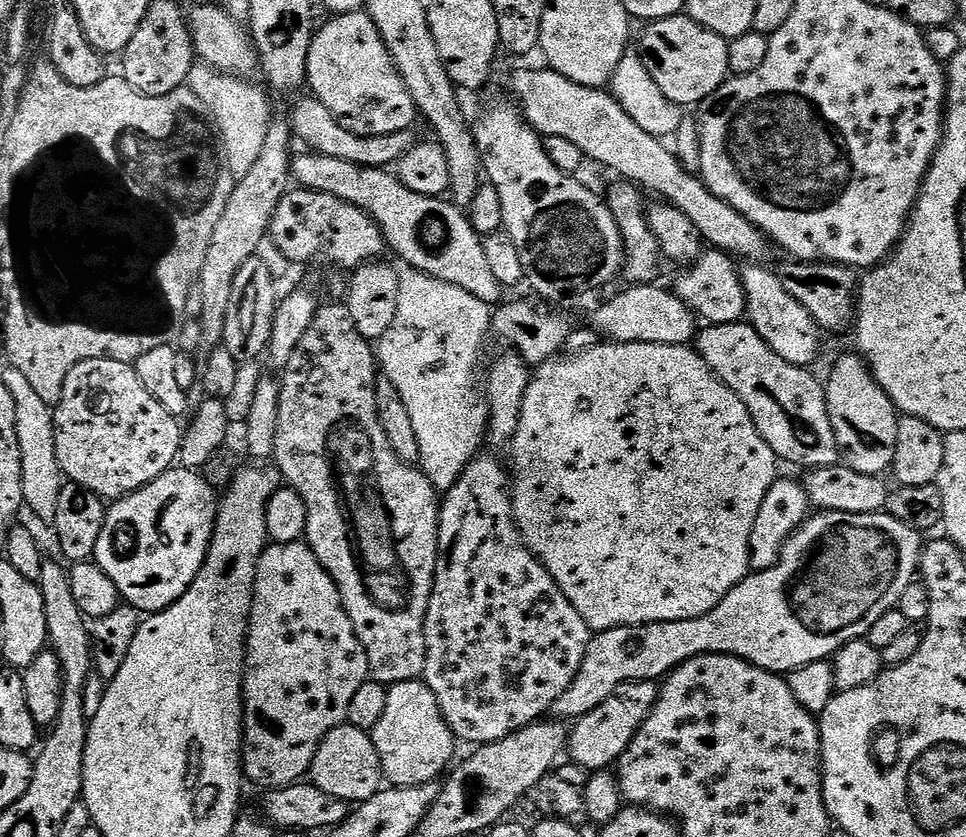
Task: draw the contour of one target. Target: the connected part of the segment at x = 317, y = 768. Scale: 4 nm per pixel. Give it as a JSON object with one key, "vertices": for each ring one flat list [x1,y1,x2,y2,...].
{"vertices":[[347,722,332,728,314,754,310,780,326,790,326,794,334,794,334,798,349,802,369,800,382,787,380,759,371,735]]}

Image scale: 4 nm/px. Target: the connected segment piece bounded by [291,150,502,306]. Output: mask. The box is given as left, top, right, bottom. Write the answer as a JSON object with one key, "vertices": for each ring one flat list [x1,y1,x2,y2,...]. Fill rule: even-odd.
{"vertices":[[311,150,301,153,301,156,293,155,291,164,291,179,299,187,309,188,311,192,325,192,358,206,384,231,387,245,408,263,405,265,409,269,450,282,489,306,501,303,502,285,486,263,484,241,474,230,465,209,457,208,448,198,418,194,401,184,399,175,392,173,391,176,391,171,383,168,358,166]]}

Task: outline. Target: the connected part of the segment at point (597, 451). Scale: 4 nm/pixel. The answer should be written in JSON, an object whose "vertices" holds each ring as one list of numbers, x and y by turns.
{"vertices":[[601,342,596,348,586,349,584,352,575,353,571,358,568,358,572,360,564,359,553,358,547,364,541,364,535,369,534,375,528,382,526,398,522,402,520,425,516,435,510,441,512,452,516,455,512,460,512,464,510,463,510,472,514,477,514,483,510,488,512,512,516,515,516,524,520,527,520,533,528,544,528,549,540,559,542,566,546,566,546,570,552,575,554,582,558,582,562,594,566,594,566,598,570,598,574,610,578,610,578,614,582,614,586,626,591,628,593,633,605,632,611,628,621,628,631,624,682,622,686,618,702,618,702,614,710,614,710,610,714,610,714,606,718,606,718,602,722,602,722,598,726,598,726,594,730,594,730,590,734,590,734,586,741,584,750,575,752,566,750,562,750,530,754,530,754,518,758,518,758,509,762,506,762,498,766,498,770,486,778,479,778,472,776,472,778,457,774,454,774,450,770,450,766,438,762,438,758,426,754,426,754,418,750,418,750,410,746,410,742,398,738,398,738,394,734,390,730,390,730,386,726,386,724,381,715,376,712,367,700,357,695,347,687,344,617,344,615,342]]}

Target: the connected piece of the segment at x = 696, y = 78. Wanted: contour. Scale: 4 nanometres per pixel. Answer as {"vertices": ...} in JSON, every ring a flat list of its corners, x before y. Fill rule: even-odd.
{"vertices":[[686,14,653,20,645,28,648,29,640,40,638,54,646,70,650,70,650,78,658,82,658,90,662,90,670,102,681,106,703,105,729,79,729,41,706,30]]}

